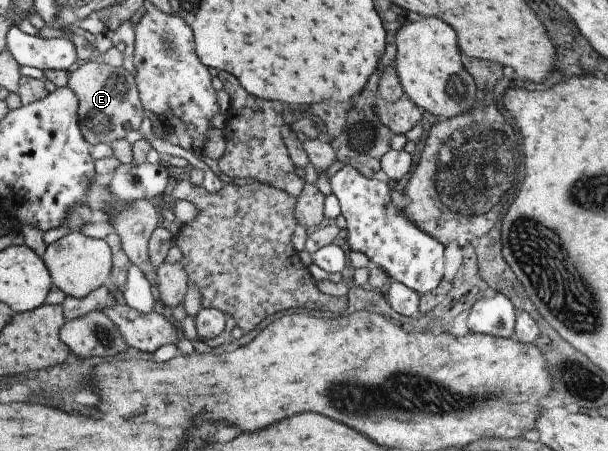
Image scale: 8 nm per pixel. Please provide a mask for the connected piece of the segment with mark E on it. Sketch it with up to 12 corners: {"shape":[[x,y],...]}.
{"shape":[[89,61],[66,86],[91,146],[136,130],[144,116],[123,67]]}

